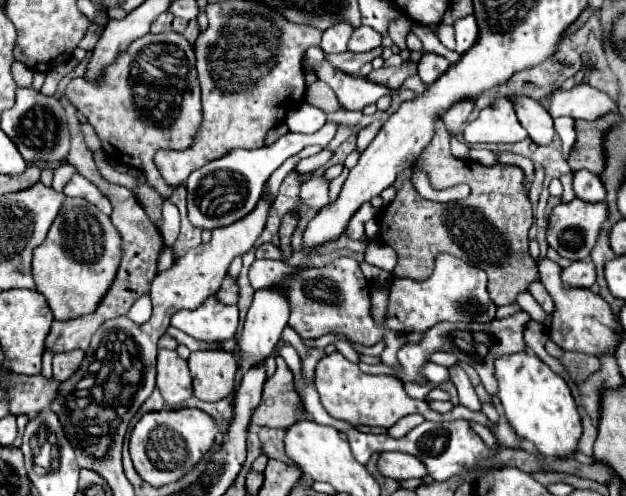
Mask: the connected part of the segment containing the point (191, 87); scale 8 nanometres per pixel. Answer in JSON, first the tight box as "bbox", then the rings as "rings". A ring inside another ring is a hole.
{"bbox":[64,30,202,198],"rings":[[[166,30],[162,34],[146,34],[134,40],[124,54],[120,54],[106,70],[106,82],[102,86],[90,86],[82,78],[74,78],[64,96],[76,104],[76,108],[86,116],[96,134],[102,140],[106,156],[114,164],[124,164],[138,172],[144,172],[146,182],[158,190],[162,198],[170,198],[178,188],[168,186],[154,164],[154,154],[158,150],[186,150],[194,144],[198,128],[202,124],[202,106],[200,106],[200,86],[196,76],[196,58],[192,44],[178,32]]]}

